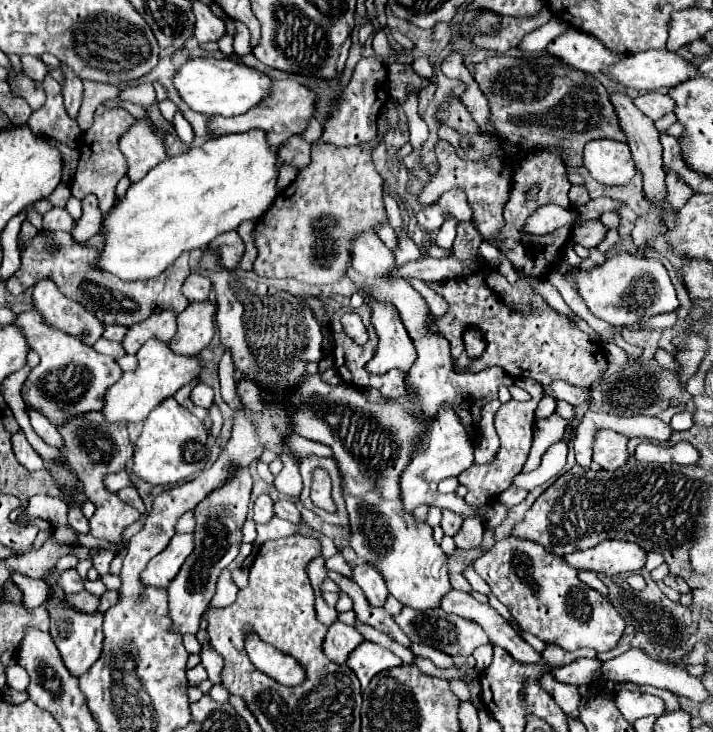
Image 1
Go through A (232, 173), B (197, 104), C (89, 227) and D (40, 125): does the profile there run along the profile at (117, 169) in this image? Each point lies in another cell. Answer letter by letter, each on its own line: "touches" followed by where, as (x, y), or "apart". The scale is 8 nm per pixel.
A: touches (110, 208)
B: apart
C: touches (97, 202)
D: touches (77, 140)

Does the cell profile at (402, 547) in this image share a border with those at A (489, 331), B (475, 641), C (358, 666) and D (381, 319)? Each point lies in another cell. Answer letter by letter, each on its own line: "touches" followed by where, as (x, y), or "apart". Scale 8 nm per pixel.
A: touches (443, 336)
B: touches (419, 609)
C: apart
D: touches (402, 323)

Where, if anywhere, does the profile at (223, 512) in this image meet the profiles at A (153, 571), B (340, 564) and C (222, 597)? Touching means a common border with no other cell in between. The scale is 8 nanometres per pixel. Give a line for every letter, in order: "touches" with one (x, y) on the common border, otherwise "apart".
A: touches (185, 561)
B: apart
C: touches (215, 587)

